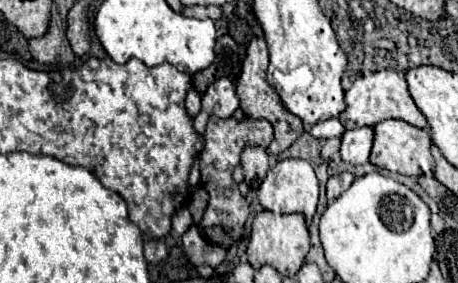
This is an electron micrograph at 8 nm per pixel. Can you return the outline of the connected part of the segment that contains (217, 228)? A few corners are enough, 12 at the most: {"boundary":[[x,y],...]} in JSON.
{"boundary":[[209,118],[201,186],[203,238],[229,248],[249,204],[233,182],[243,146],[267,148],[267,120]]}

